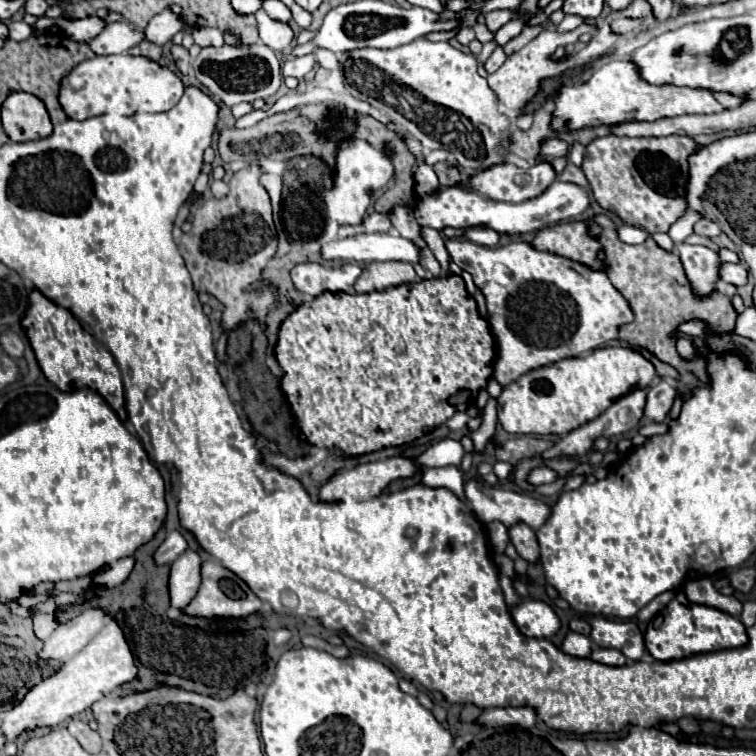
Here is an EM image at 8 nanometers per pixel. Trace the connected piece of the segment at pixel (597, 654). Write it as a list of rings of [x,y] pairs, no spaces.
[[[593,649],[591,659],[597,661],[597,663],[603,663],[603,665],[609,665],[609,667],[623,667],[623,665],[627,665],[627,659],[619,651],[615,651],[615,649]]]

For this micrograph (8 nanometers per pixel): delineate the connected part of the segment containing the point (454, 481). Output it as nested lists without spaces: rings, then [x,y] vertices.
[[[459,465],[427,469],[423,473],[423,481],[421,483],[427,485],[427,487],[451,489],[459,499],[465,499],[465,493],[463,493],[463,471],[461,471]]]

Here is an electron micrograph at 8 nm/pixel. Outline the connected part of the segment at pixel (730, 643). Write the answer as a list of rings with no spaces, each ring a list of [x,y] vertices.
[[[677,593],[675,599],[661,613],[657,613],[657,617],[649,621],[645,633],[647,651],[657,661],[677,661],[697,653],[709,653],[715,649],[743,647],[747,643],[749,643],[747,629],[739,619],[707,605],[689,603],[681,593]]]

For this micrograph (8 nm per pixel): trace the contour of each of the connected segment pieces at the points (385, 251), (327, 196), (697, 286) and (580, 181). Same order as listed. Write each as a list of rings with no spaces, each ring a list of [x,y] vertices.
[[[357,233],[347,239],[337,239],[321,247],[325,261],[419,261],[419,249],[397,233]]]
[[[357,137],[341,141],[335,151],[333,187],[323,191],[323,201],[327,205],[329,217],[339,225],[359,225],[365,217],[365,207],[369,205],[365,201],[365,195],[385,187],[391,177],[393,177],[393,163],[369,141]]]
[[[677,243],[677,253],[683,261],[685,273],[693,285],[693,289],[699,295],[707,295],[715,289],[717,281],[717,267],[719,259],[717,253],[701,247],[701,245],[687,245],[687,243]]]
[[[569,163],[563,173],[559,173],[559,179],[561,179],[561,181],[575,183],[575,185],[579,185],[579,187],[583,187],[583,189],[589,189],[589,181],[585,181],[583,171],[581,171],[579,167],[575,167],[573,163]]]

